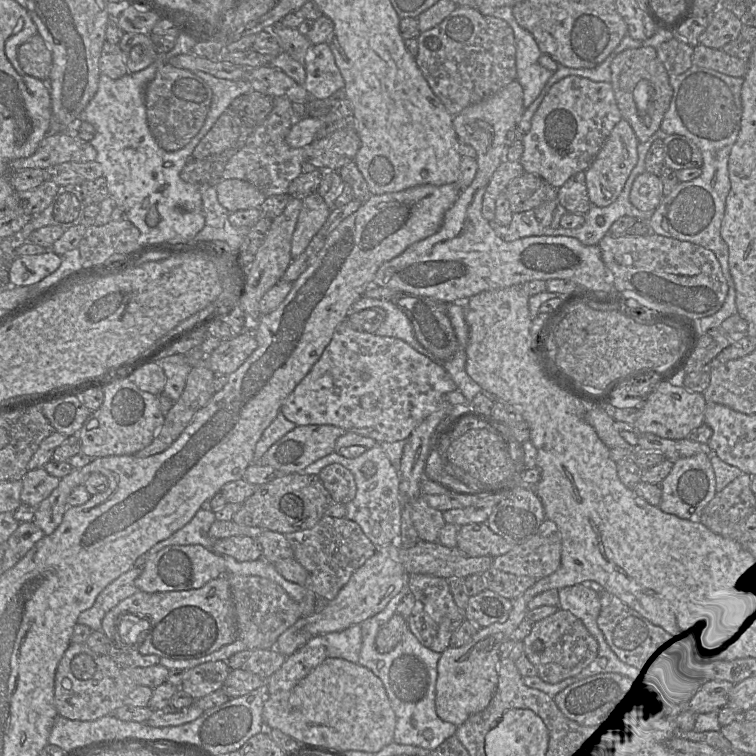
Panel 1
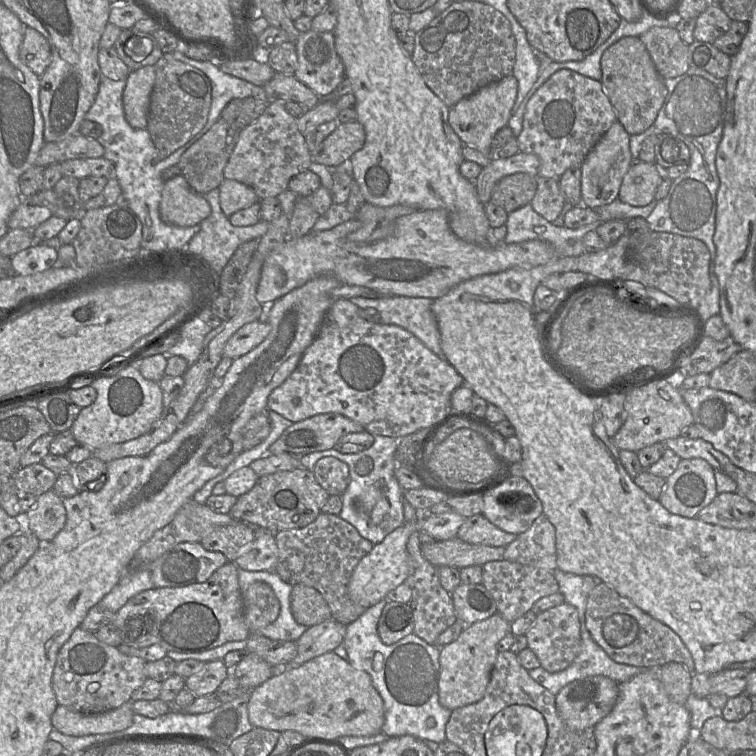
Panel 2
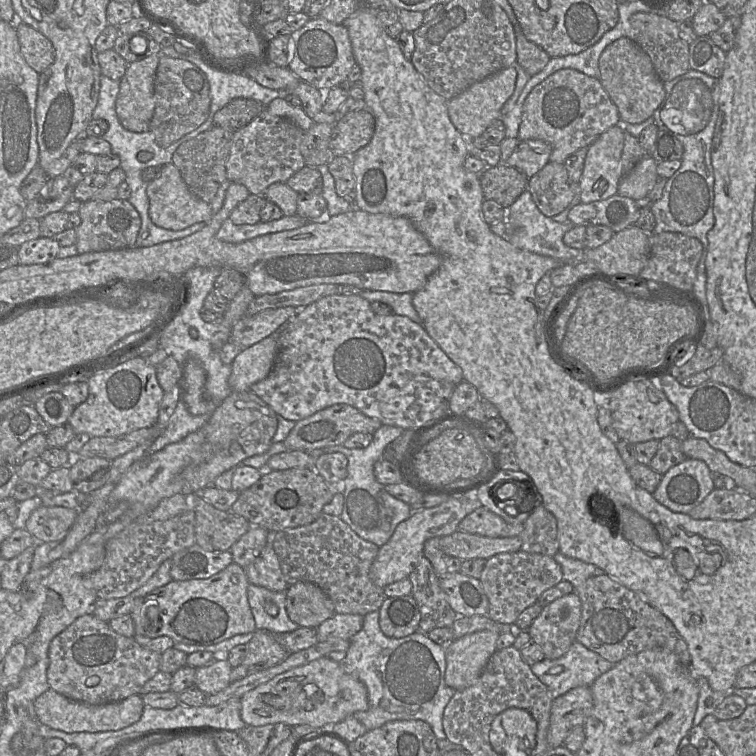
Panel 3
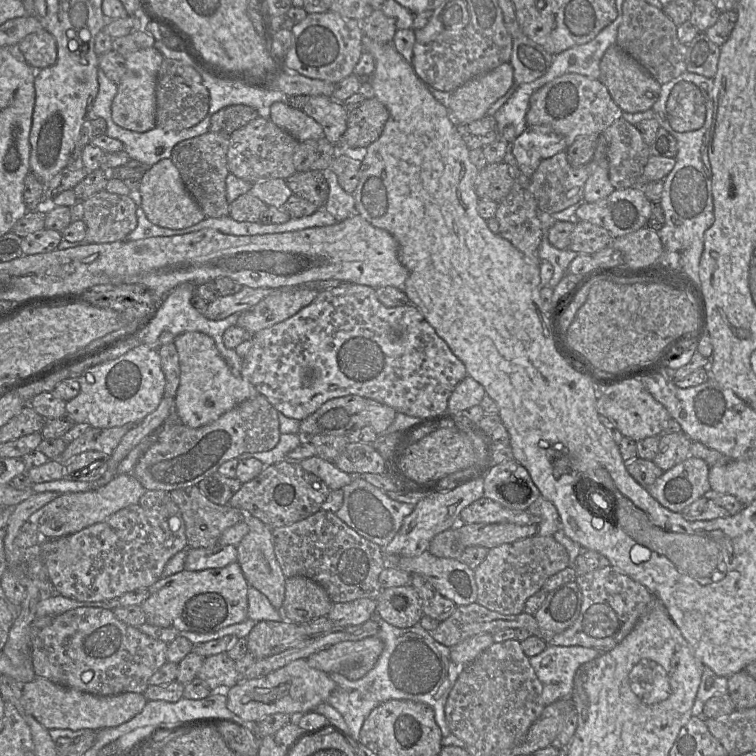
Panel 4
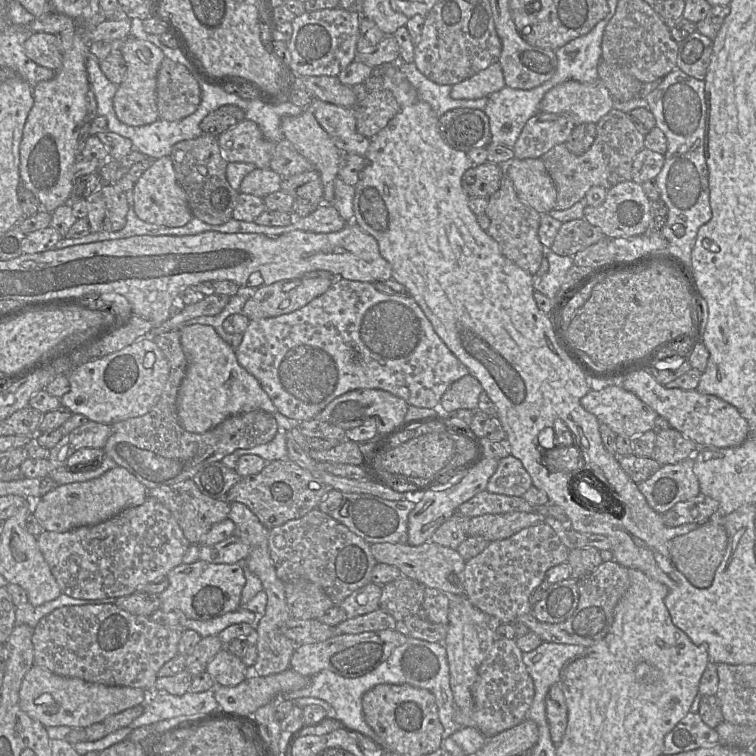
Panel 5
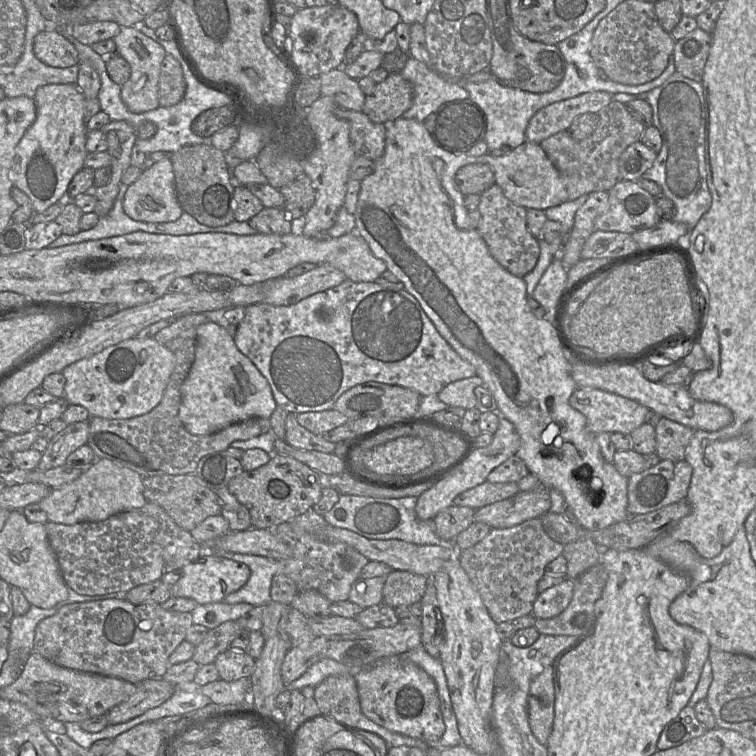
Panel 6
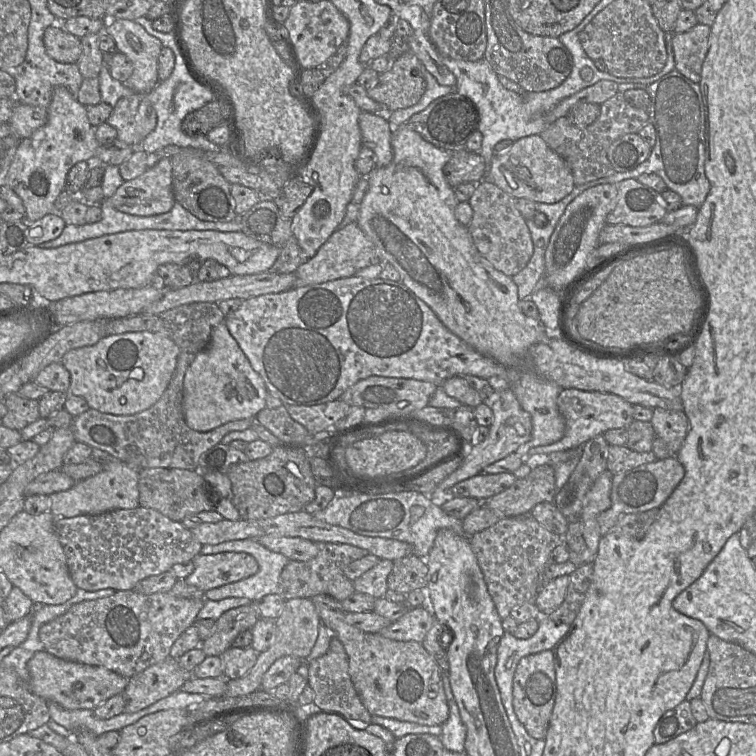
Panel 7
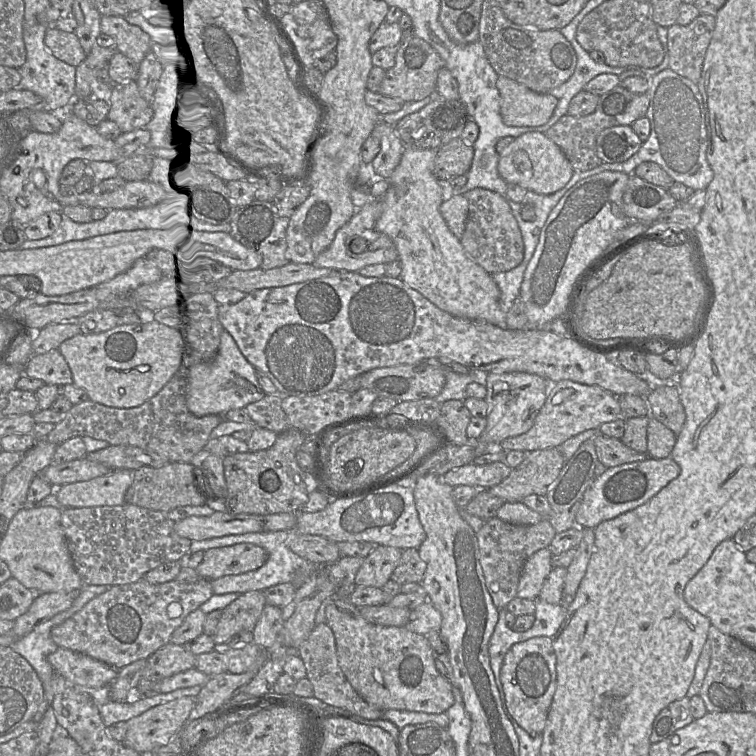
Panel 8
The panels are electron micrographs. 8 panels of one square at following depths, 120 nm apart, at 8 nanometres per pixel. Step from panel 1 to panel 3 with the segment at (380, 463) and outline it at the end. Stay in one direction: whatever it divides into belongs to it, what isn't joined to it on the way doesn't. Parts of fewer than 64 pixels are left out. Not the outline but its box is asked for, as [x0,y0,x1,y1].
[309,425,412,547]

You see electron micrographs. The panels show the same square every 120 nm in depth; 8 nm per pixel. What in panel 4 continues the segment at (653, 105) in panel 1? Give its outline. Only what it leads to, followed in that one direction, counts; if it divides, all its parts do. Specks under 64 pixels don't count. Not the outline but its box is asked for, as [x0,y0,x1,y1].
[599,46,661,113]

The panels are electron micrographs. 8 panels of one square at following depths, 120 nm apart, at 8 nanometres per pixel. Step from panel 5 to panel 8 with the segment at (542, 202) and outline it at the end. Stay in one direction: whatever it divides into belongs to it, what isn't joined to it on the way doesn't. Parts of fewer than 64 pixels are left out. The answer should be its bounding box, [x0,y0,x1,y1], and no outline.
[498,132,574,195]

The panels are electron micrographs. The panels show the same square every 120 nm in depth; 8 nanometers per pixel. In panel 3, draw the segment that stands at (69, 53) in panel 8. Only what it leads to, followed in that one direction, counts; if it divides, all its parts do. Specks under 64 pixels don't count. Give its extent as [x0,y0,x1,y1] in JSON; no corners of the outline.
[16,22,54,73]

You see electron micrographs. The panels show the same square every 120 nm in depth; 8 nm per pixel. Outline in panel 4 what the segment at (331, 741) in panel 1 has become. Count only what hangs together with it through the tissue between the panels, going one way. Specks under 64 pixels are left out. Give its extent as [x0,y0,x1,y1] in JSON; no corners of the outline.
[225,659,336,727]

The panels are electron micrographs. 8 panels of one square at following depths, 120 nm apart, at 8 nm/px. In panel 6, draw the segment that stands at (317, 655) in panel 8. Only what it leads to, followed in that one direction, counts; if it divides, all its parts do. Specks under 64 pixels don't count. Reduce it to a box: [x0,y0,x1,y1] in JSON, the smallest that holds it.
[314,676,362,728]

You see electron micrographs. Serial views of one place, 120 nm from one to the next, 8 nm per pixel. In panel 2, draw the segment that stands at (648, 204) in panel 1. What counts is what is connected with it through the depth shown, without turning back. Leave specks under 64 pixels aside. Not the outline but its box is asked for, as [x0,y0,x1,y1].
[618,161,662,206]

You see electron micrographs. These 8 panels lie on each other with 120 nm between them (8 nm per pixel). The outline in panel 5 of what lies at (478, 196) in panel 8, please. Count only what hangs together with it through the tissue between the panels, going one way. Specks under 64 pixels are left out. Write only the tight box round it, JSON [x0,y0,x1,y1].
[485,175,546,276]

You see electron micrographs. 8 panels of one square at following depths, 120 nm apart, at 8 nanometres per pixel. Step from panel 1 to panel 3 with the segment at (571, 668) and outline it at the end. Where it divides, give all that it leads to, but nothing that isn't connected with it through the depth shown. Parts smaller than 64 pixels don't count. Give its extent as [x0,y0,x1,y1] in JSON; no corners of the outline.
[527,591,581,657]

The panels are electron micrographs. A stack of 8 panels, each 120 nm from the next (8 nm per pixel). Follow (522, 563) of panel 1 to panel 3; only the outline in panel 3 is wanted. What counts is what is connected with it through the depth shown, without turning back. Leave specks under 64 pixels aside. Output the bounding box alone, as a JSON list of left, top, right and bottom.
[520,504,559,557]

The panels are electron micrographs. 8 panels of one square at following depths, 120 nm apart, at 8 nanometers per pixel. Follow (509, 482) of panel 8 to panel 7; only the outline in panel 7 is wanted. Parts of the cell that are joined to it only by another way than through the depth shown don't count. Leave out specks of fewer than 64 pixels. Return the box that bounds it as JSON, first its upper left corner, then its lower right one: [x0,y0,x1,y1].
[480,463,556,518]

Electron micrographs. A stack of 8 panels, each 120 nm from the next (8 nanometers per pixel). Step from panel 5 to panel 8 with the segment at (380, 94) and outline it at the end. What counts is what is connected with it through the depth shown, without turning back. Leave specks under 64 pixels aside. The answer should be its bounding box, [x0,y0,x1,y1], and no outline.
[379,35,444,103]

